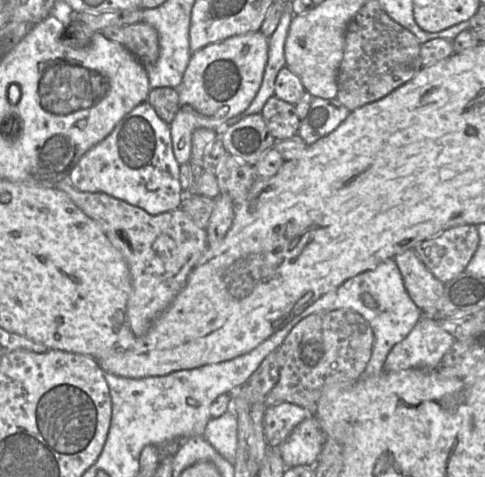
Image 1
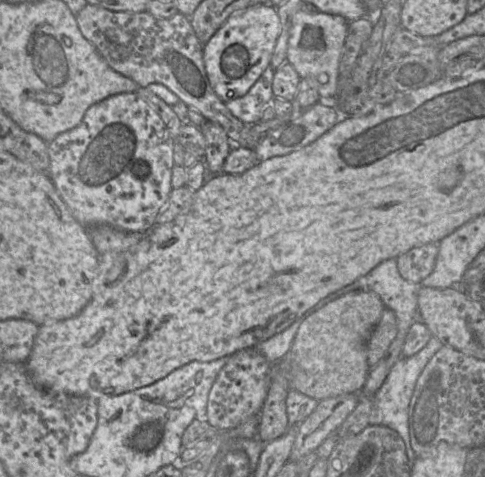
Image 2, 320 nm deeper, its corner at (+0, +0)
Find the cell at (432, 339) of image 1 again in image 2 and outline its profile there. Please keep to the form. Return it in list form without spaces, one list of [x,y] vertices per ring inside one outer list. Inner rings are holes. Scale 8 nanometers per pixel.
[[[431,337],[428,343],[415,355],[411,357],[400,357],[392,366],[388,376],[380,389],[373,396],[373,406],[369,416],[369,425],[382,425],[395,430],[405,444],[407,450],[412,450],[409,436],[409,404],[419,375],[436,354],[443,347],[443,343],[436,337]]]

